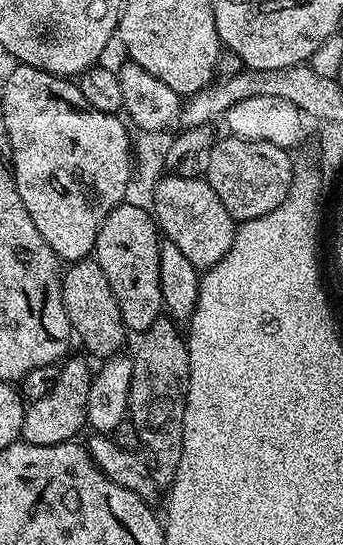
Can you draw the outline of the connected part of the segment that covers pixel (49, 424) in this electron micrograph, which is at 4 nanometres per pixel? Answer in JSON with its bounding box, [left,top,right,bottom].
[21,357,93,446]

